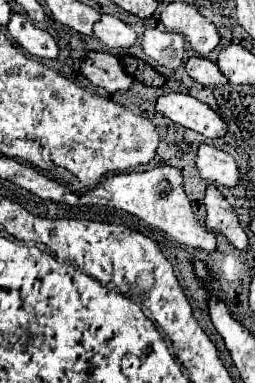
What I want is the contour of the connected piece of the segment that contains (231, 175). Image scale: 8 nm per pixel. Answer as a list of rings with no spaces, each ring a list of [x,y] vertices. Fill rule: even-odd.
[[[201,143],[197,149],[195,165],[197,165],[197,171],[201,173],[203,179],[215,181],[217,185],[235,187],[235,183],[239,179],[235,159],[229,153],[221,151],[217,147],[209,147],[205,143]]]

